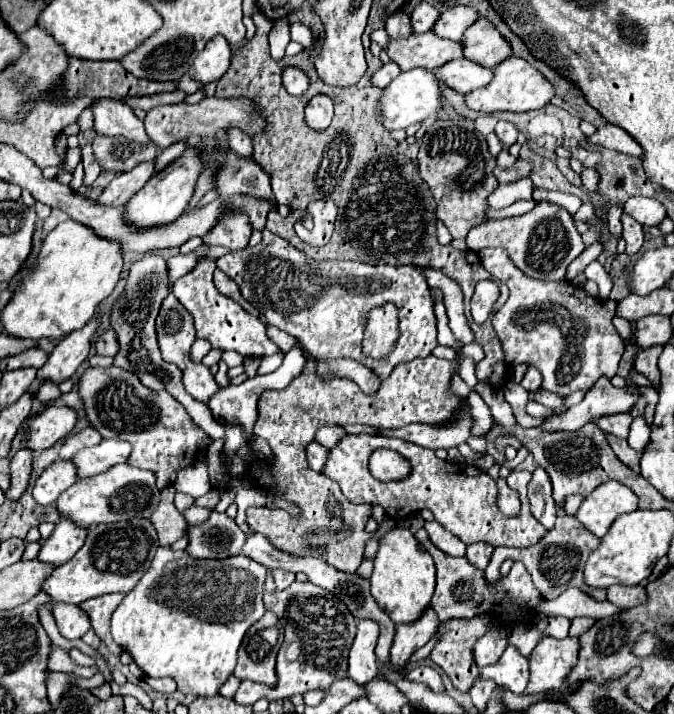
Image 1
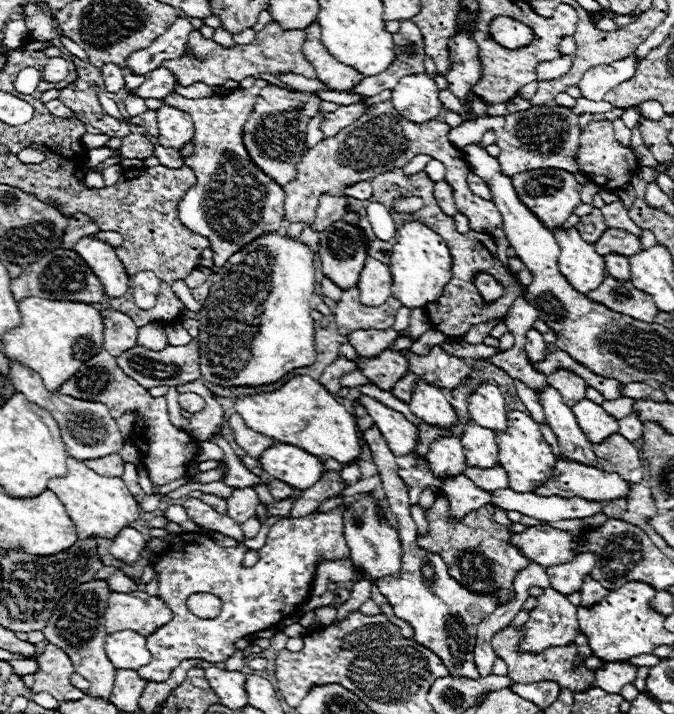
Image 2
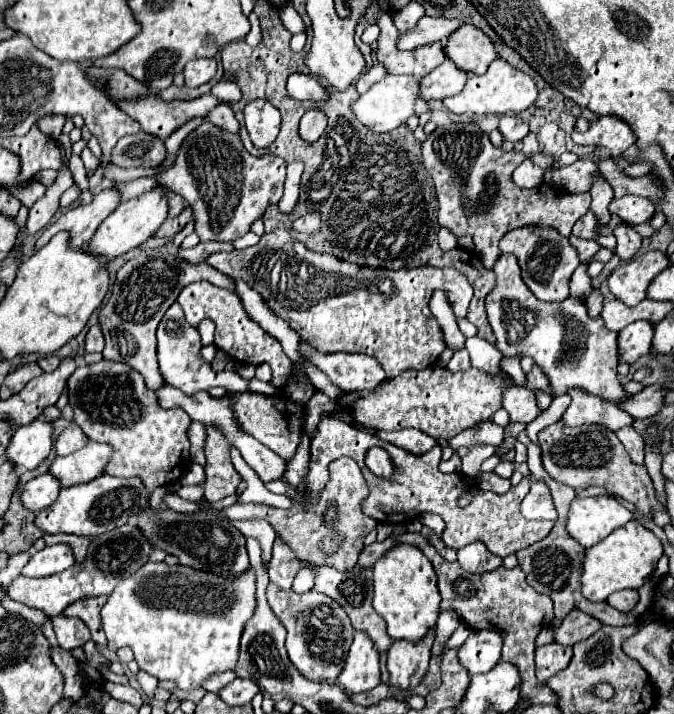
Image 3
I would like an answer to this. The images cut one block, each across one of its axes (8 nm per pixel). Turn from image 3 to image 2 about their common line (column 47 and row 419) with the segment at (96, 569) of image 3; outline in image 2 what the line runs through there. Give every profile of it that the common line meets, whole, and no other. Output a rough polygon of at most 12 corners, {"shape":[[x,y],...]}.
{"shape":[[580,400],[572,412],[588,440],[600,444],[618,422],[594,402]]}

